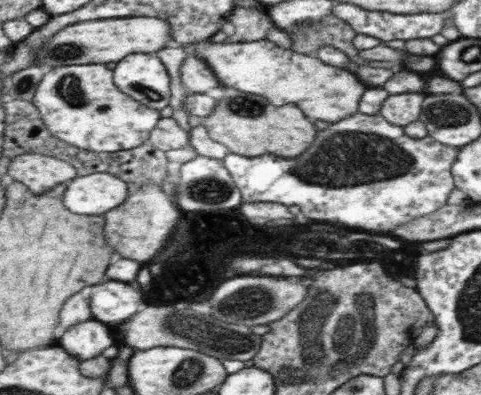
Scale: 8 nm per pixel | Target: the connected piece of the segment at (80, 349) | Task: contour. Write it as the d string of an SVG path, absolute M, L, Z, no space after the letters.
M97 318L73 325L65 334L61 334L60 345L74 354L81 362L109 353L109 348L115 346L115 336L112 325L104 323Z

